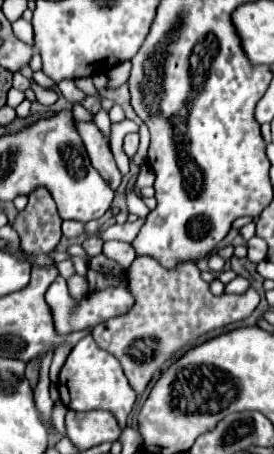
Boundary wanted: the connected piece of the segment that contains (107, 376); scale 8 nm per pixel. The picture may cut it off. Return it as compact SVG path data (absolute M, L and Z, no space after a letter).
M92 335L82 337L78 341L78 345L72 349L72 353L68 355L68 359L58 375L58 393L60 393L62 403L68 409L80 411L80 413L104 409L104 411L110 411L122 427L126 427L126 417L132 411L134 401L136 401L136 393L128 385L128 379L118 363L118 359L108 355L106 351L102 351L96 345L96 341L92 339Z

